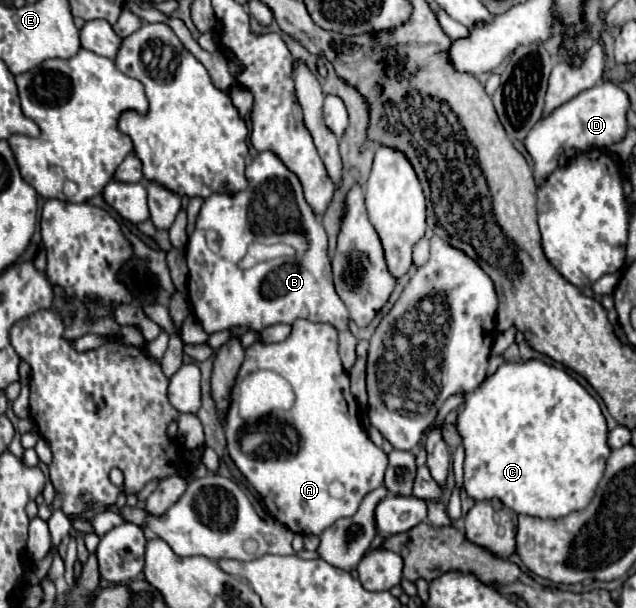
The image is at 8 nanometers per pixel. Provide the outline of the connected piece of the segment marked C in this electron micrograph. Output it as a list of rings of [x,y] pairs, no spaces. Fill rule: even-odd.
[[[536,358],[504,362],[478,388],[466,392],[456,428],[466,450],[464,490],[468,496],[500,498],[514,512],[538,518],[560,518],[582,510],[592,500],[610,454],[608,428],[598,402],[570,374]]]

